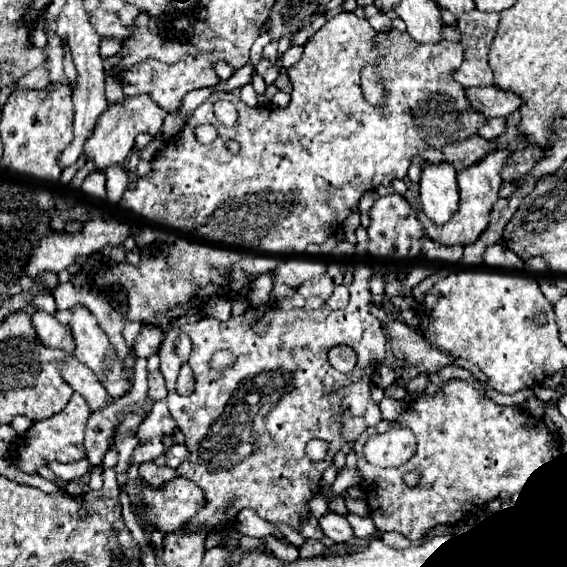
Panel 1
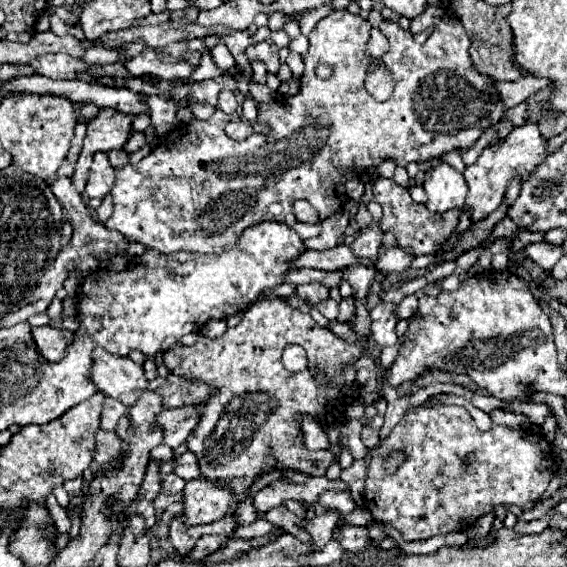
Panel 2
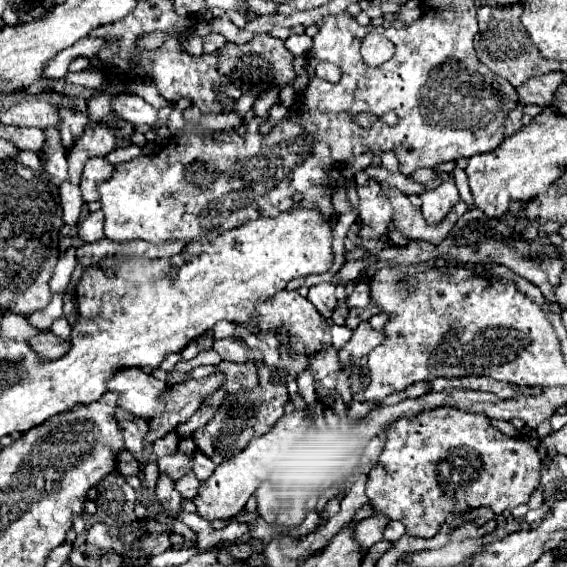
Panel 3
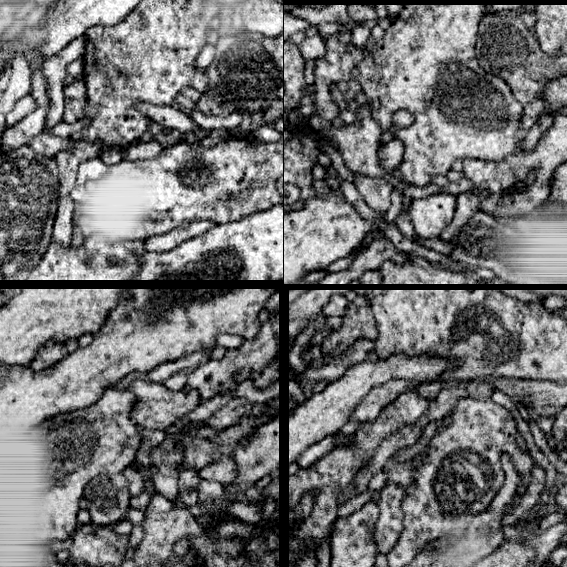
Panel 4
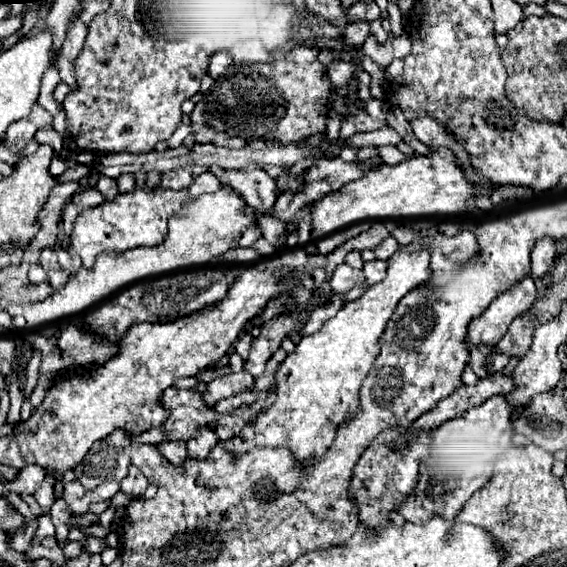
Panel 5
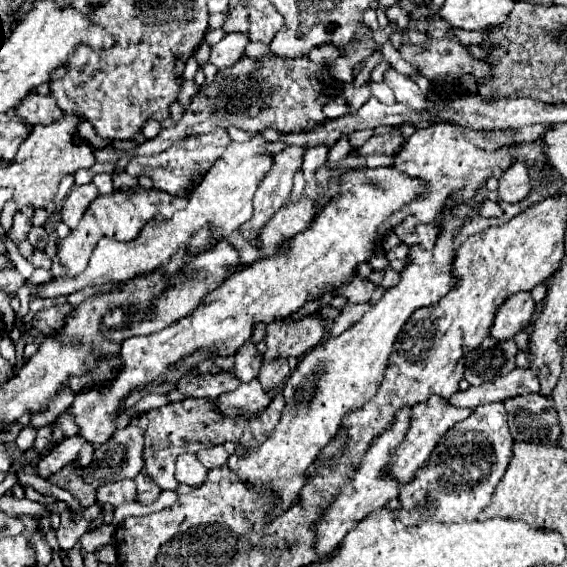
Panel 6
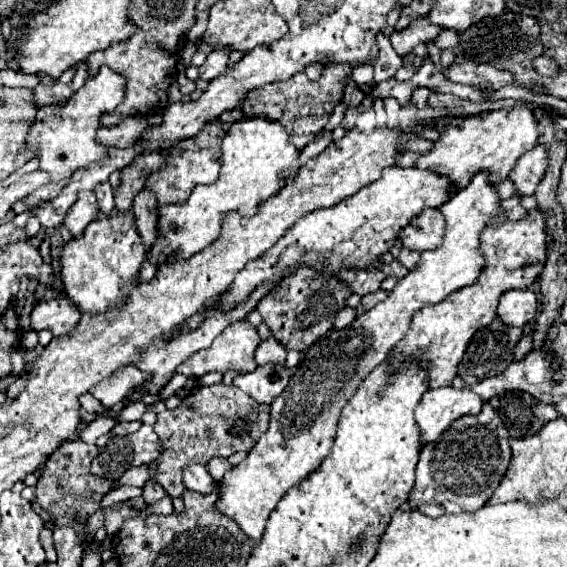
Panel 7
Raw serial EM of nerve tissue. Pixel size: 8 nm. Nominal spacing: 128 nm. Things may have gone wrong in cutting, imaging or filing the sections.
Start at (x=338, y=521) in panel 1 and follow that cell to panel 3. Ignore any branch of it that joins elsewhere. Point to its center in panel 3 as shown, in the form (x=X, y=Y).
(x=368, y=532)

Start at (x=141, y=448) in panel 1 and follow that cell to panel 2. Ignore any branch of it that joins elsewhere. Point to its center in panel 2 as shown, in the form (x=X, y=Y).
(x=176, y=423)

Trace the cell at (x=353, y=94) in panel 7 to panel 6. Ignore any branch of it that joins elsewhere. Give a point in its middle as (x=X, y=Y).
(x=337, y=107)

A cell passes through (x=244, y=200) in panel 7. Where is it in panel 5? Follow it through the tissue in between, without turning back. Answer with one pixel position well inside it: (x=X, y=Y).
(x=207, y=225)

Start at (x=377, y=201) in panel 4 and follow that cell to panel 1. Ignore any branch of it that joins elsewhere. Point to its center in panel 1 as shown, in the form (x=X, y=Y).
(x=247, y=429)

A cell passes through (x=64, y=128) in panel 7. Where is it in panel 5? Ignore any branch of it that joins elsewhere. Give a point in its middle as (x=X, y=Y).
(x=15, y=202)

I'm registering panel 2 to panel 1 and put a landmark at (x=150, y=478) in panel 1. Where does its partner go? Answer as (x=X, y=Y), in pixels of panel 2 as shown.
(x=149, y=485)

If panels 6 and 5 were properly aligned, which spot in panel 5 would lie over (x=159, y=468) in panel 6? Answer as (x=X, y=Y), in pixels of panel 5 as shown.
(x=157, y=458)

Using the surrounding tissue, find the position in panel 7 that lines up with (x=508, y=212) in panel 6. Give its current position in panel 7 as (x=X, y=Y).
(x=508, y=212)

